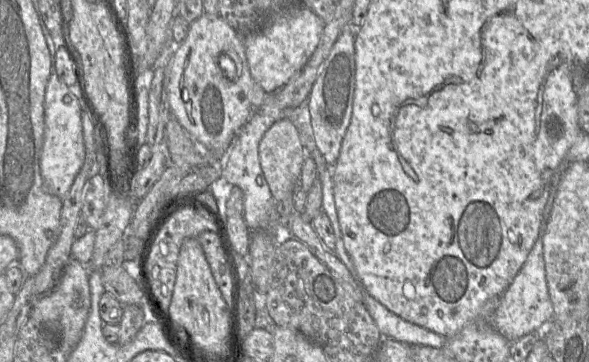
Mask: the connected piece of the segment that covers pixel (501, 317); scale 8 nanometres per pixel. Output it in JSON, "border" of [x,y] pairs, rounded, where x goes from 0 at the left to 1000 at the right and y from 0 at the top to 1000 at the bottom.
{"border":[[[917,641],[893,721],[847,826],[847,843],[839,867],[830,873],[829,881],[805,887],[837,890],[844,909],[842,914],[851,920],[861,939],[873,942],[895,923],[913,920],[932,895],[941,873],[939,843],[930,807]]]}

